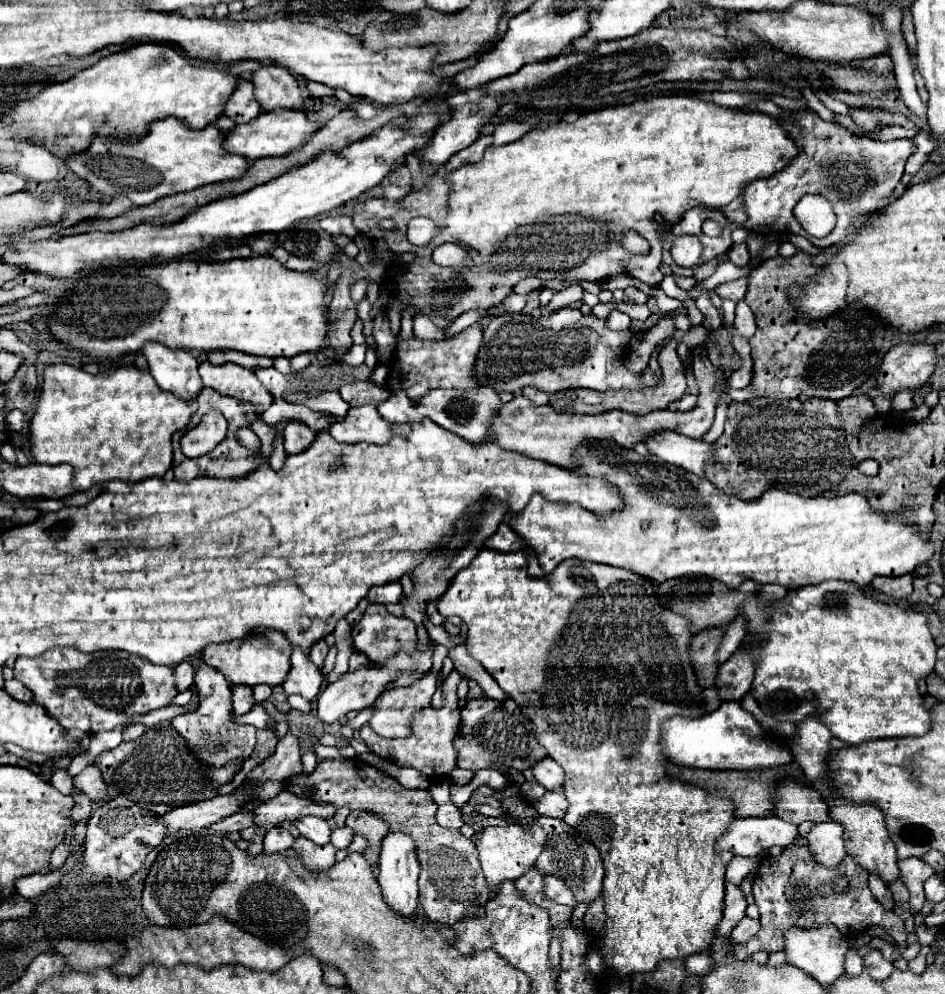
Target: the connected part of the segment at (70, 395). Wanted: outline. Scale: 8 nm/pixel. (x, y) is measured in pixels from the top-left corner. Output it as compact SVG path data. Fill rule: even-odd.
M65 363L49 365L43 371L41 397L39 397L35 415L31 419L31 443L33 443L31 451L33 451L33 457L35 457L37 463L71 463L75 467L75 483L73 485L75 485L77 491L85 491L95 483L113 481L113 479L135 483L135 481L143 481L143 479L151 477L162 478L167 473L167 469L171 467L171 435L179 429L185 429L191 421L191 415L193 415L193 411L191 411L189 403L185 399L171 395L169 391L163 391L159 385L153 385L151 373L147 369L139 369L139 367L131 365L131 367L117 367L117 369L111 369L111 371L105 371L105 373L91 375L91 373L87 373L87 371L83 371L81 367L75 367L75 365L65 365Z

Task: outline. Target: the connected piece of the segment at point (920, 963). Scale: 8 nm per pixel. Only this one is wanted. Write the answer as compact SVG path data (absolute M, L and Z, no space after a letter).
M921 947L919 955L909 961L909 971L923 973L925 971L925 965L927 965L927 953L929 953L929 947Z

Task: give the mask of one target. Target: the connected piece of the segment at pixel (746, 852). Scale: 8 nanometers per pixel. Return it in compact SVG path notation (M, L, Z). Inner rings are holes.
M769 815L769 817L745 817L735 819L727 833L721 835L715 849L731 851L741 857L757 857L767 853L773 845L789 847L797 839L797 827Z

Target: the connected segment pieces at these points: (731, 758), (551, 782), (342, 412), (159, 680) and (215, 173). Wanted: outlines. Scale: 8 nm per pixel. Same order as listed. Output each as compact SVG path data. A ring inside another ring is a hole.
M723 701L717 711L699 717L671 717L663 723L663 753L677 765L699 769L731 769L731 771L755 771L781 767L793 761L791 751L776 737L762 730L754 717L737 701Z
M545 757L543 761L539 761L533 767L533 775L547 791L557 791L565 783L565 773L563 773L561 765L557 765L551 757Z
M323 391L319 395L303 395L303 393L293 395L291 393L287 401L299 401L313 411L333 411L335 417L345 417L349 411L349 405L339 397L337 391Z
M71 647L47 651L39 659L17 659L15 679L35 695L35 703L45 707L47 715L63 729L79 729L85 735L109 731L145 715L151 709L165 707L177 695L173 667L151 665L127 651L97 651L91 655Z
M171 117L149 123L147 133L133 141L95 137L89 149L83 153L71 153L65 159L65 165L105 197L115 199L117 195L125 195L133 205L149 205L167 195L241 177L247 169L245 159L227 153L221 147L221 141L223 131L215 125L193 131L185 123L179 123L179 119Z

